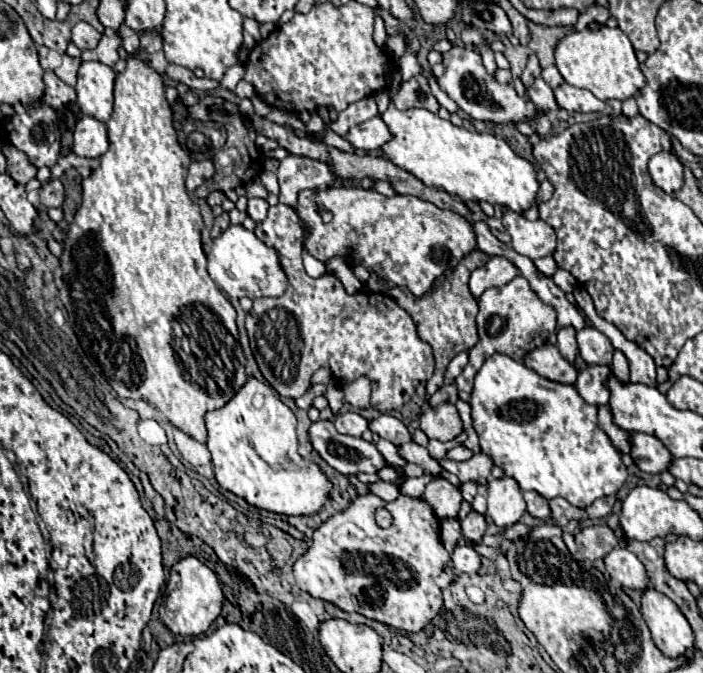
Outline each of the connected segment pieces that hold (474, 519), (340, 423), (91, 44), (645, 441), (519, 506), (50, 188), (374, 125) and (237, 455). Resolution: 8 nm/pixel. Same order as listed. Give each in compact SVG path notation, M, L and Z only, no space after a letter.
M471 511L471 513L461 521L461 533L463 533L463 537L469 539L469 541L479 541L479 539L483 537L485 529L487 529L485 517L479 515L479 513L475 513L475 511Z
M339 413L333 421L335 429L339 433L345 435L353 435L353 437L361 437L361 433L367 429L367 419L363 419L357 413Z
M77 23L73 27L73 37L71 41L83 51L83 49L95 49L101 39L101 33L95 31L89 23Z
M631 433L631 457L645 473L663 473L669 469L673 459L669 449L665 449L657 437L645 433Z
M511 477L489 479L487 485L487 513L501 529L515 525L525 513L525 501L517 481Z
M49 179L47 183L43 183L41 191L39 191L39 197L41 197L41 205L43 207L61 207L63 205L63 199L65 199L65 191L63 191L63 185L59 179Z
M373 117L357 127L353 127L347 137L345 137L355 149L363 149L363 151L373 151L373 149L381 149L385 143L389 143L393 139L393 135L389 133L387 125L383 123L381 117Z
M249 377L245 389L239 389L237 397L233 397L225 409L205 415L205 423L209 433L207 449L213 457L217 483L249 505L299 517L319 513L331 497L333 485L323 469L315 461L299 455L295 415L271 385Z

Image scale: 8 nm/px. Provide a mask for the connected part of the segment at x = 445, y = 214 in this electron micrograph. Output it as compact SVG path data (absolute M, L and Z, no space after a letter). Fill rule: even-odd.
M333 185L321 193L305 189L299 193L295 213L301 227L309 229L305 235L309 255L321 263L339 255L351 267L361 265L369 273L377 273L389 285L407 287L415 297L425 295L437 277L447 269L455 269L477 247L473 229L465 217L413 195L385 197L375 189L353 185ZM321 209L331 211L333 221L323 223Z

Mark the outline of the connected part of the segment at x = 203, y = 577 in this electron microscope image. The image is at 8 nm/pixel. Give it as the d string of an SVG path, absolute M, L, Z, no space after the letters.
M185 557L171 567L171 575L165 589L167 613L163 615L163 623L175 635L197 637L205 633L211 627L211 623L221 615L221 603L223 603L221 583L205 563L201 563L195 557Z

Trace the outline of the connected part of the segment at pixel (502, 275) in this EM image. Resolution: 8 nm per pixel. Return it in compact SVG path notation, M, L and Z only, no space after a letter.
M493 257L487 265L475 269L469 279L469 289L473 297L481 297L481 293L489 287L503 287L511 279L515 279L519 269L507 257Z

